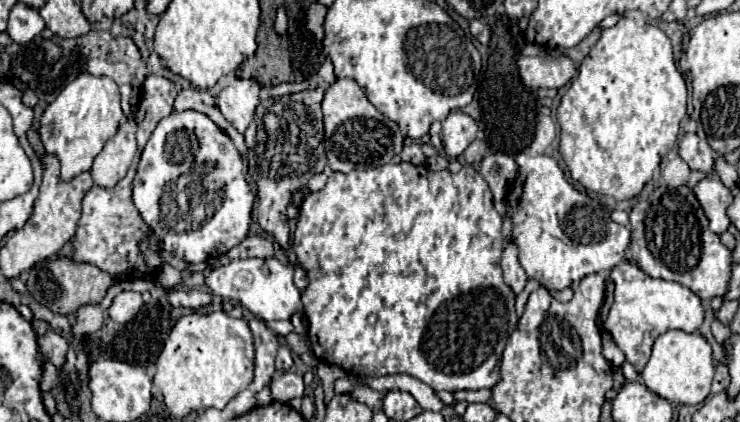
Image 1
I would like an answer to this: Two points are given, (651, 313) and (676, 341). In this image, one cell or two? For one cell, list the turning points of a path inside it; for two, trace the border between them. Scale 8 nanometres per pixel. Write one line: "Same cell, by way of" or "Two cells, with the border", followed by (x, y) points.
Two cells, with the border (639, 373), (648, 363), (652, 346), (660, 334), (664, 334), (668, 330), (684, 331), (688, 334), (698, 331)

